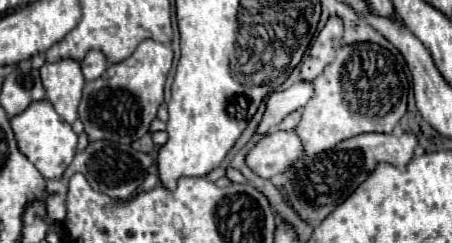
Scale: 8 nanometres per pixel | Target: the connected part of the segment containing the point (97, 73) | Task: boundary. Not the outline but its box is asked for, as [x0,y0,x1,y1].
[81,51,107,81]

